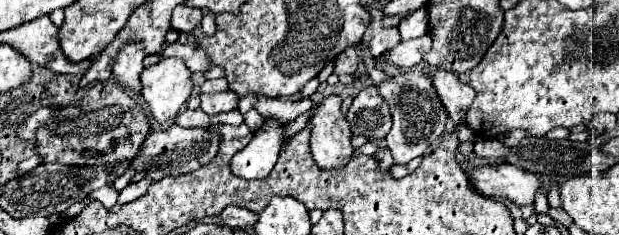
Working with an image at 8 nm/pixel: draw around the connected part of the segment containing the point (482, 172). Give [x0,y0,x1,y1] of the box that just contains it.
[471,163,541,207]

